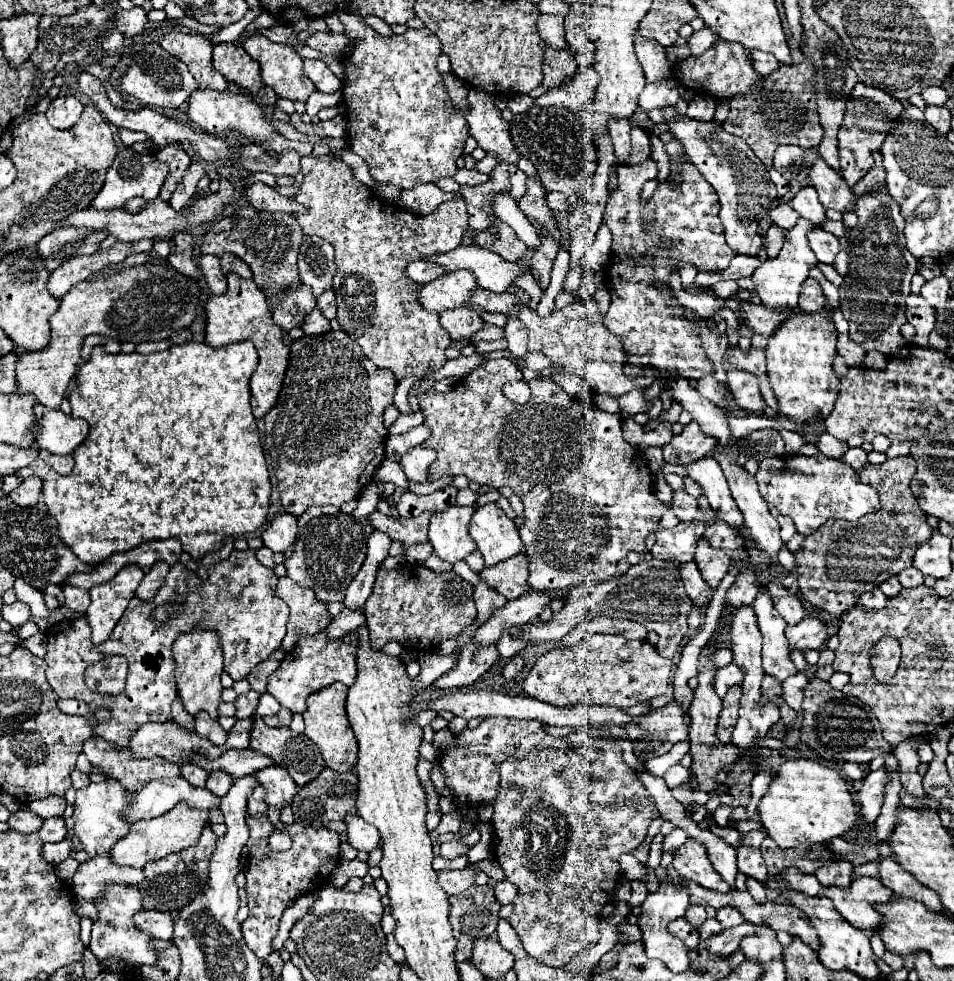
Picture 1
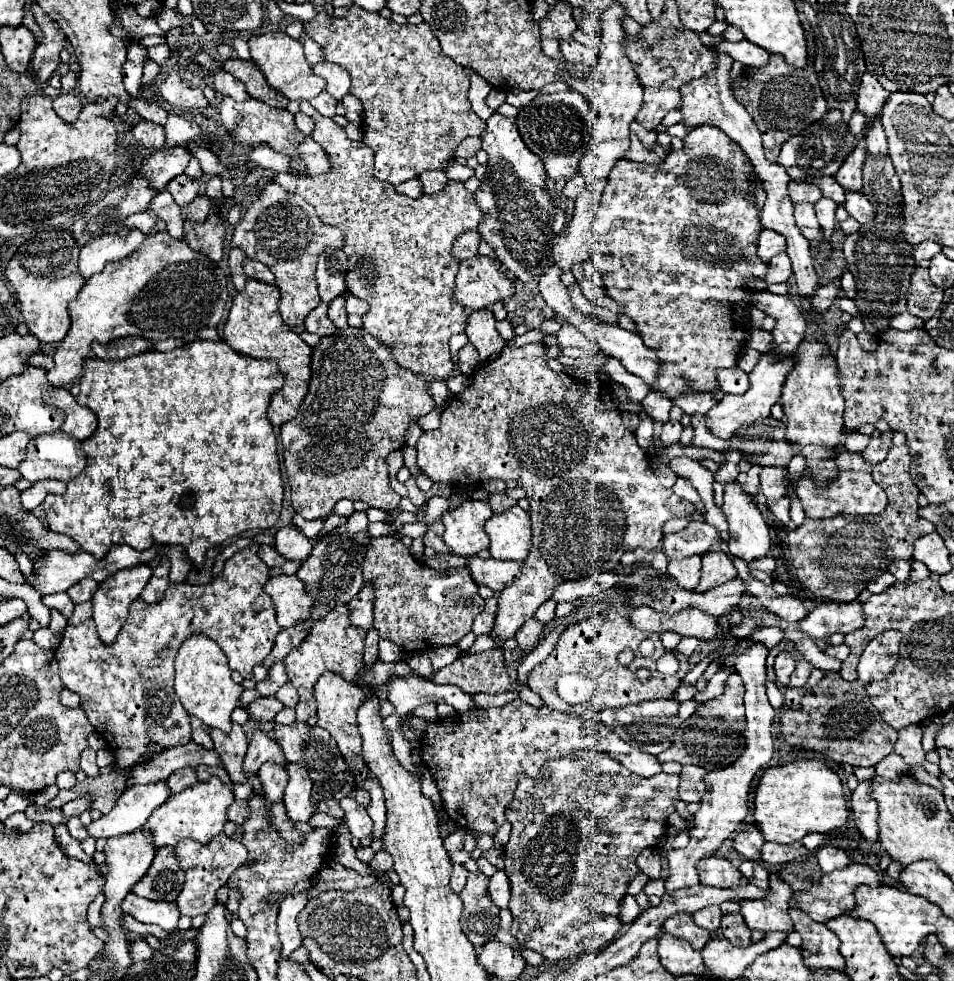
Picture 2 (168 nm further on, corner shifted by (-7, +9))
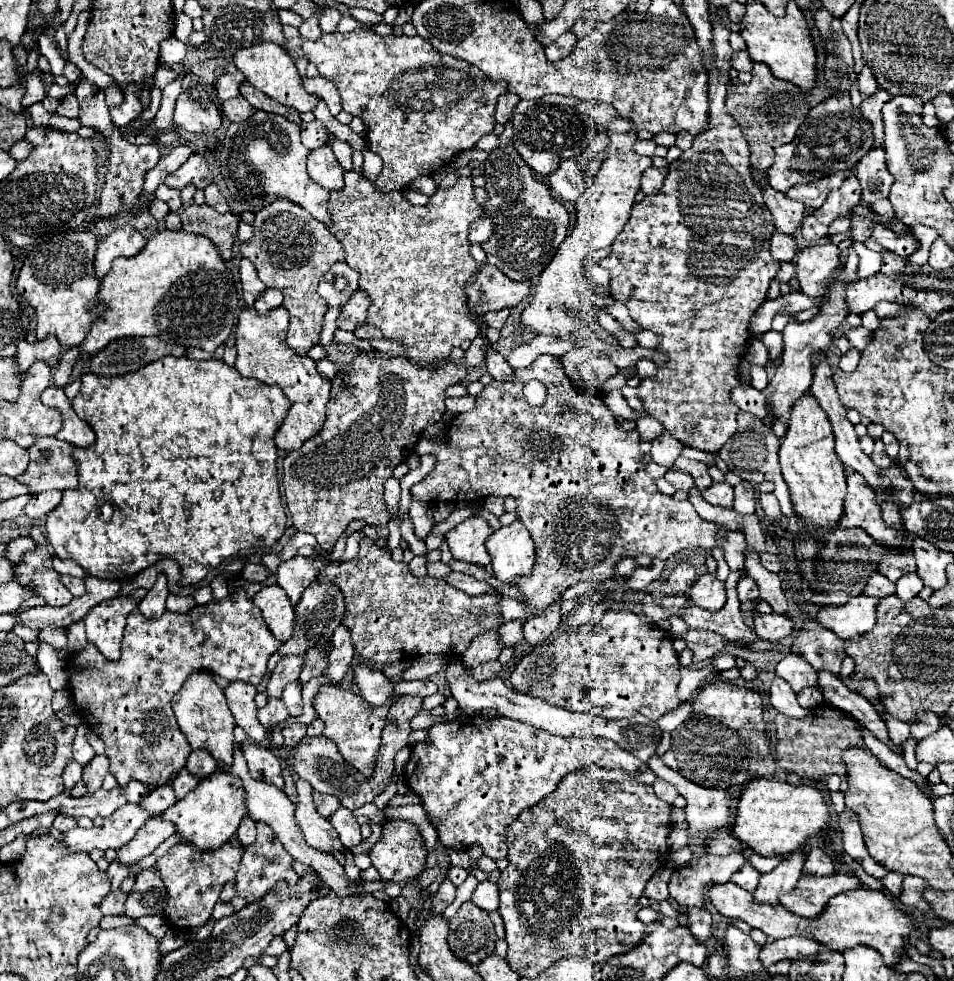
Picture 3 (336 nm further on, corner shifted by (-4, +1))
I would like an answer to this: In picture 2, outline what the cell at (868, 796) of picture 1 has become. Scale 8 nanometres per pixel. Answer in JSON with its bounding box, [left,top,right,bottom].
[851,780,877,842]

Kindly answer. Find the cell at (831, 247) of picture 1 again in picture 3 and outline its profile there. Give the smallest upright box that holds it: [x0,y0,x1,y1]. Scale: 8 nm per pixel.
[764,184,806,236]

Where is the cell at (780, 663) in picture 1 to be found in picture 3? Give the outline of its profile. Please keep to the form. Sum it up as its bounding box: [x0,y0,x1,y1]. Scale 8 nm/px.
[770,676,810,718]

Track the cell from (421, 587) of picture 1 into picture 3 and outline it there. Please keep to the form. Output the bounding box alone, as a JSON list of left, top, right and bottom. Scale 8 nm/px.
[318,538,500,664]

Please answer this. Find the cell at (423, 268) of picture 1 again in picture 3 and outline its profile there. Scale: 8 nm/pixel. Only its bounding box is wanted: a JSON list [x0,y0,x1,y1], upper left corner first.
[468,216,494,244]

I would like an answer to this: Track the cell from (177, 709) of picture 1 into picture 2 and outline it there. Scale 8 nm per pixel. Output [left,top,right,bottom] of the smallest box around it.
[191,716,213,750]

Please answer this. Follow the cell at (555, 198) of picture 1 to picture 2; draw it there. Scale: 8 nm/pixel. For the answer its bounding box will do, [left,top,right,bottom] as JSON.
[563,174,585,198]

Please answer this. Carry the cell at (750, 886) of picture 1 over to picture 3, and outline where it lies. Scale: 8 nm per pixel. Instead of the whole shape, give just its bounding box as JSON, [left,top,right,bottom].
[732,864,760,892]

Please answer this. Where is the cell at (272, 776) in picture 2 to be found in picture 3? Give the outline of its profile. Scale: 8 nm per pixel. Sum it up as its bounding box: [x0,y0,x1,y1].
[242,744,284,790]

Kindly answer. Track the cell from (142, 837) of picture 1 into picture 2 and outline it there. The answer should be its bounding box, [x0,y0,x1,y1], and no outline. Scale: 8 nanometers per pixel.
[145,776,235,848]

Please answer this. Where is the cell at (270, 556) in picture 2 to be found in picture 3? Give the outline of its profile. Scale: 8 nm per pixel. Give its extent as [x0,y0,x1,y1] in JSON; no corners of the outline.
[242,562,270,582]

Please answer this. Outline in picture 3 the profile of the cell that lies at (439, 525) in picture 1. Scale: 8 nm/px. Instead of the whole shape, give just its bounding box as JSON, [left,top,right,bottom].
[446,516,492,566]

